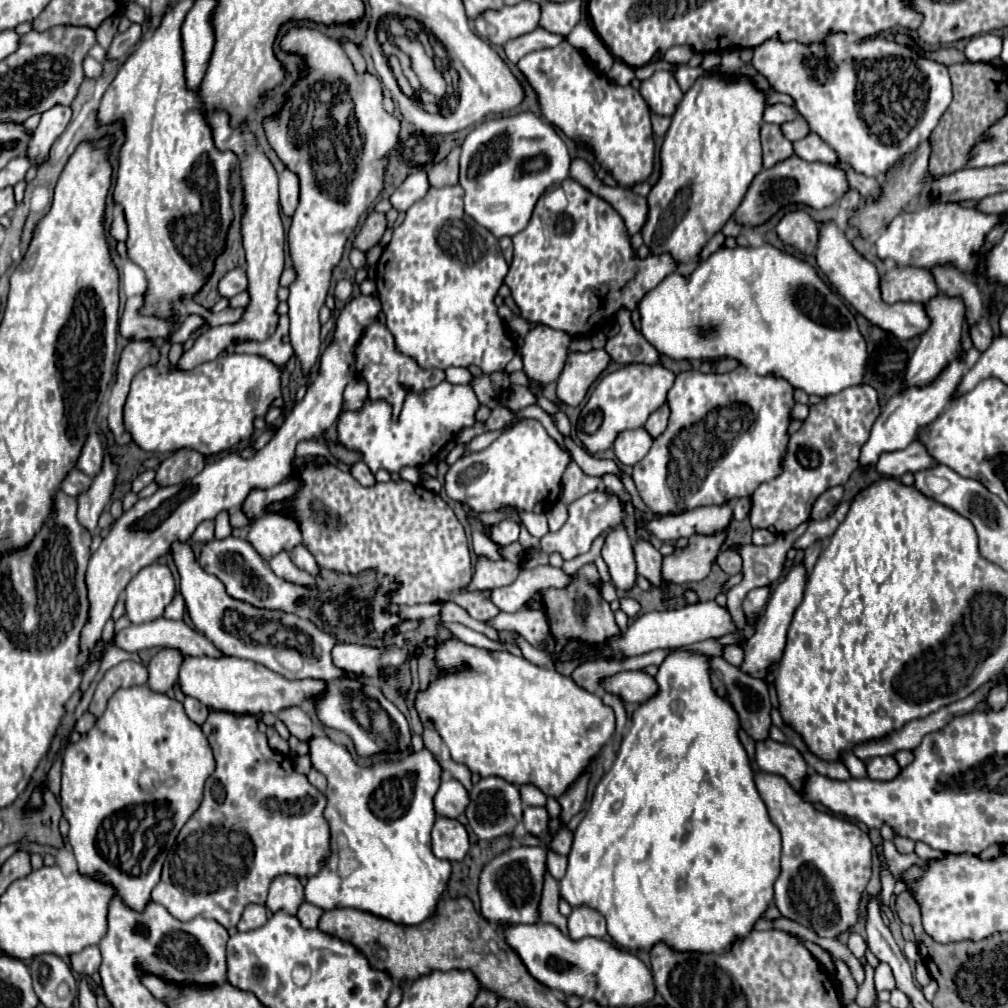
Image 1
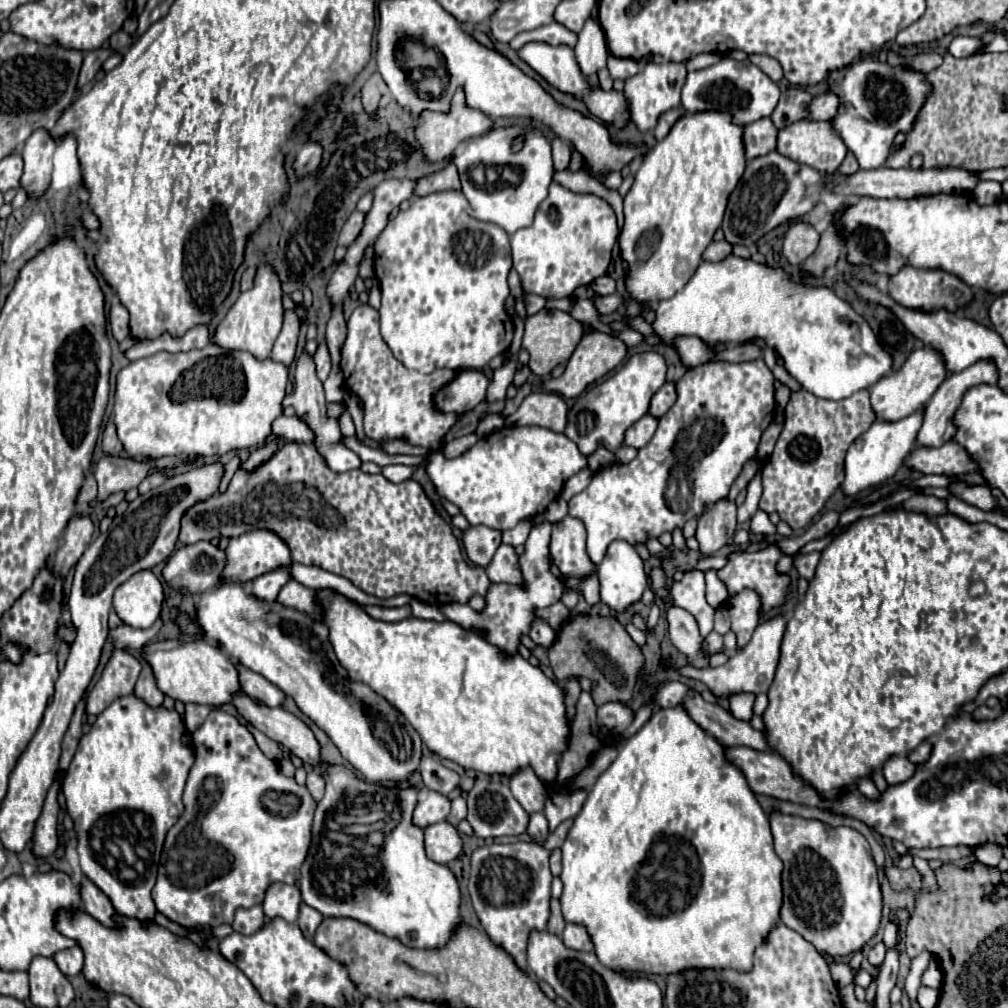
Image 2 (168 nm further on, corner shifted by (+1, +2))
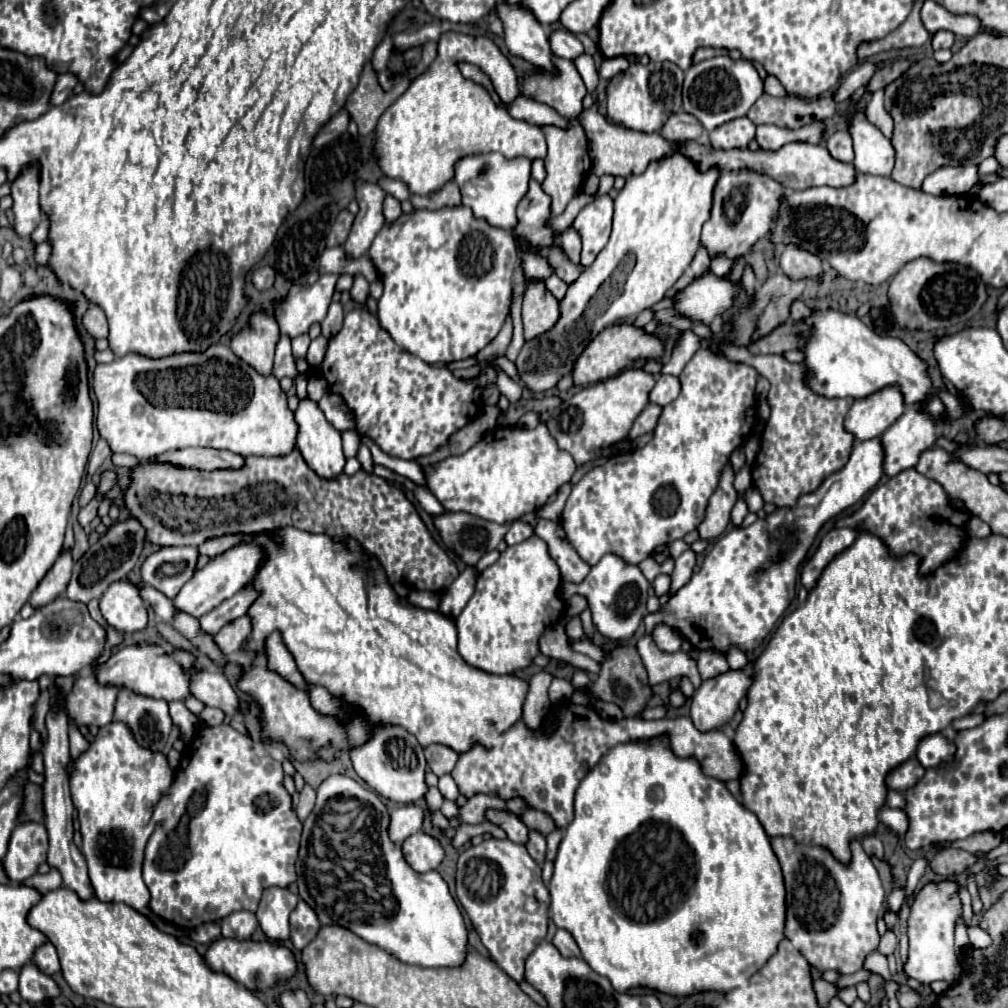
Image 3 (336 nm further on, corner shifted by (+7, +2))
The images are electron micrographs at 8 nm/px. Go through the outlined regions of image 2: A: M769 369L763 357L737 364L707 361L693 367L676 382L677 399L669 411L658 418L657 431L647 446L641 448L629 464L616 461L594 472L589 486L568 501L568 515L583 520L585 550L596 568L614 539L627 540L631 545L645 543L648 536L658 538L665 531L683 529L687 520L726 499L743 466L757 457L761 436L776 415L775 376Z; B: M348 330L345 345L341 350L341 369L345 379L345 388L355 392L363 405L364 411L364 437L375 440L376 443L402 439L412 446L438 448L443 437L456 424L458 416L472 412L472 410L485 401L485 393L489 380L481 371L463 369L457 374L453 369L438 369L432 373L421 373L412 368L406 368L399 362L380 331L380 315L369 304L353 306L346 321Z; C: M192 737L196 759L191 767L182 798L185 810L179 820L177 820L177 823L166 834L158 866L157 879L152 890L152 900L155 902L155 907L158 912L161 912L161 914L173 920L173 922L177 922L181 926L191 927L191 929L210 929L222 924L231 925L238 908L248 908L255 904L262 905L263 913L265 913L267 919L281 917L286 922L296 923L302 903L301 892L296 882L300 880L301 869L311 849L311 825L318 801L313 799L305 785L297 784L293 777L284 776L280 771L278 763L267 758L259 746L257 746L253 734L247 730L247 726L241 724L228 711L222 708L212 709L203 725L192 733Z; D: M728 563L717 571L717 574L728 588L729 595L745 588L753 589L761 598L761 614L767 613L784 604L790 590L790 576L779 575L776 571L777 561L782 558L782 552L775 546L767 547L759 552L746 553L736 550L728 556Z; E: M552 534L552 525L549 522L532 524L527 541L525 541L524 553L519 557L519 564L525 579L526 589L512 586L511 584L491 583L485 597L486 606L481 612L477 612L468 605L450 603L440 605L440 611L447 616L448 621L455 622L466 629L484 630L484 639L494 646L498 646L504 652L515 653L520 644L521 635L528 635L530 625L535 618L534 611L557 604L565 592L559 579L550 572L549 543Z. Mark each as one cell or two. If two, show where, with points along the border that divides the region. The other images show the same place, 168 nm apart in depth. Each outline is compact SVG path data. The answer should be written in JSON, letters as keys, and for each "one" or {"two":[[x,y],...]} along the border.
{"A":"one","B":{"two":[[457,374],[432,396],[432,405],[443,413],[451,412],[458,415]]},"C":{"two":[[295,884],[285,881],[273,881],[266,888],[262,904]]},"D":"one","E":"one"}

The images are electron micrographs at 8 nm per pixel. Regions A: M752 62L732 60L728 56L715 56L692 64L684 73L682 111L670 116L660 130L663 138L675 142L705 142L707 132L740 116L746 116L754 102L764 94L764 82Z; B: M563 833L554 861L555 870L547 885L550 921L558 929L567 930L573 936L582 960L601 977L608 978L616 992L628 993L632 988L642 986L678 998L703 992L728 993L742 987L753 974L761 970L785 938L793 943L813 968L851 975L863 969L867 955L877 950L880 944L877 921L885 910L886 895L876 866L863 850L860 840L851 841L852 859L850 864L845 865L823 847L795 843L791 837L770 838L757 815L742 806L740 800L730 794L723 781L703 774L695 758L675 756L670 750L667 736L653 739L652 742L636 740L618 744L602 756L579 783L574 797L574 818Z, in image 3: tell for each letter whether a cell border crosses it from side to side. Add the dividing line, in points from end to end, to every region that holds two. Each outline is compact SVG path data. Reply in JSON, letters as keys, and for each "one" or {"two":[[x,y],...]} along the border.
{"A":{"two":[[682,111],[690,113],[707,131]]},"B":{"two":[[770,838],[770,846],[778,859],[785,889],[784,935],[786,937]]}}

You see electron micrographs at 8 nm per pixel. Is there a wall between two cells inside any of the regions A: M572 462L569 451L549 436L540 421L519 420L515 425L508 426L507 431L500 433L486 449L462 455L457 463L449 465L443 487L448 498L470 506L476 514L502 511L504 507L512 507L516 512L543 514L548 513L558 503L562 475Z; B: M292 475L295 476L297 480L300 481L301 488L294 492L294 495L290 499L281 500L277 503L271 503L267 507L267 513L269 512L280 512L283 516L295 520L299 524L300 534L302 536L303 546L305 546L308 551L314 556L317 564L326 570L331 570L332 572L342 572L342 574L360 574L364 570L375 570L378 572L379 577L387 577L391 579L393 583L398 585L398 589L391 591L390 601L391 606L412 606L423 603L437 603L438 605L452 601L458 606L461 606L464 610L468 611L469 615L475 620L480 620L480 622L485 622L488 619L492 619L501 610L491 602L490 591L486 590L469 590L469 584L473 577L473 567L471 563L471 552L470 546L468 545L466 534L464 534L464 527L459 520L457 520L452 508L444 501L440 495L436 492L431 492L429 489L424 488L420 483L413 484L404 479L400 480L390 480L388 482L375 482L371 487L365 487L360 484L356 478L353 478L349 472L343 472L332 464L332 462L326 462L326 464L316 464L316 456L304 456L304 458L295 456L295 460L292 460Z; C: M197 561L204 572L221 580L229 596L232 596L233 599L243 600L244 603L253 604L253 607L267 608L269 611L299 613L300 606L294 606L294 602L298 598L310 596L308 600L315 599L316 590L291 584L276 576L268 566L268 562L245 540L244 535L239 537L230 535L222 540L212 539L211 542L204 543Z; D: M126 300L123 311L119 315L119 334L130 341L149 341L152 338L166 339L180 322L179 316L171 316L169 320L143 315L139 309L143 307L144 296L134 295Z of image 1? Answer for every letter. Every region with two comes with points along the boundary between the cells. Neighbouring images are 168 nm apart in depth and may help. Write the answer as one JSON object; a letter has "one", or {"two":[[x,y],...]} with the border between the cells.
{"A":"one","B":"one","C":"one","D":"one"}

